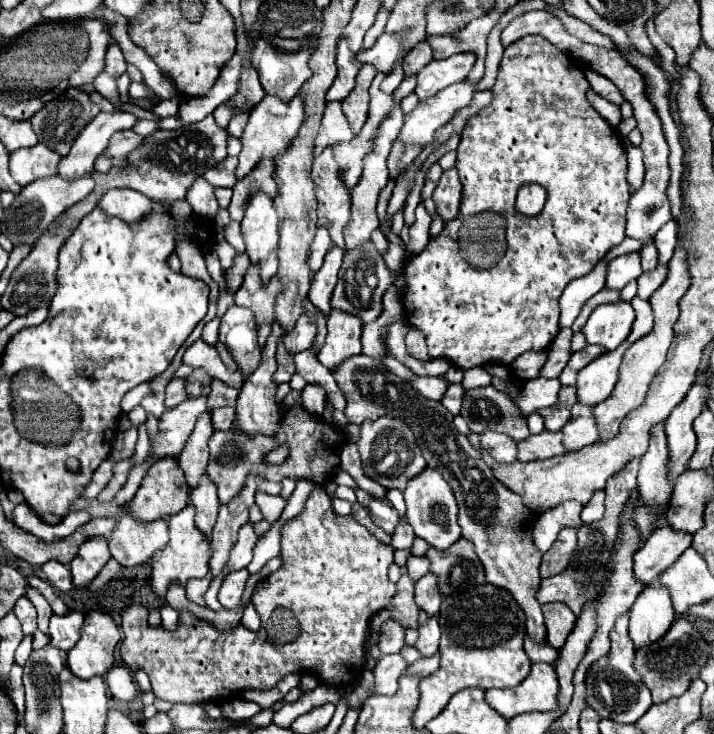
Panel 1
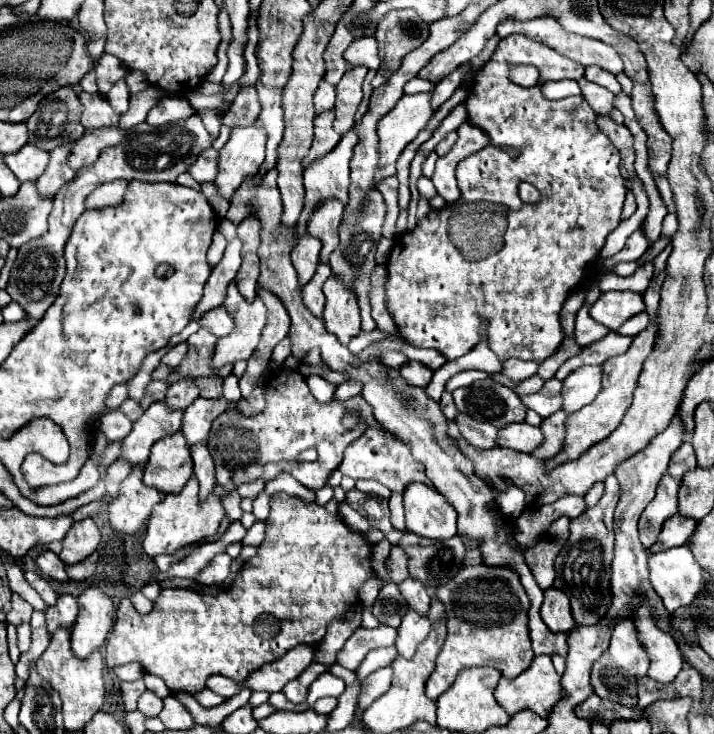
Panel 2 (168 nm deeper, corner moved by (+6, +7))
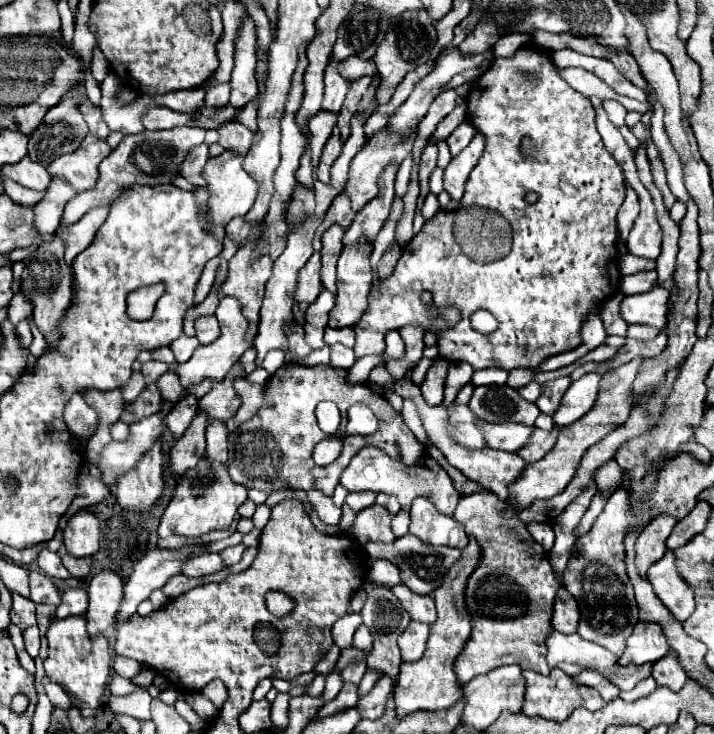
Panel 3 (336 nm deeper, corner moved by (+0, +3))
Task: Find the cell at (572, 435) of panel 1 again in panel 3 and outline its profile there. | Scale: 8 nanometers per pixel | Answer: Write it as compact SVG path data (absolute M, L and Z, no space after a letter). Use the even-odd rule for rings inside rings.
M555 425L551 431L535 429L535 431L533 431L533 437L531 437L529 443L519 451L519 455L521 455L527 463L539 461L539 459L545 457L545 455L553 449L553 445L557 443L557 431L559 431L557 425Z

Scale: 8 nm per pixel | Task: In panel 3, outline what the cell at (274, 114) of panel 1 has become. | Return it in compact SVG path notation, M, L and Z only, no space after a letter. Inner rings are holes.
M225 151L219 157L209 159L209 163L205 165L205 181L207 181L207 189L211 191L209 197L209 213L211 213L211 221L217 225L227 225L233 217L237 215L245 215L255 199L257 199L257 181L243 169L243 157L241 153L235 151Z

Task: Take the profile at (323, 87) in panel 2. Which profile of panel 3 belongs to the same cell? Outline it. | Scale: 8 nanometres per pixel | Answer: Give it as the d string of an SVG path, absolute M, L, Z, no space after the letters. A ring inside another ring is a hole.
M319 111L319 113L309 121L309 131L311 131L311 135L313 135L313 139L311 139L313 165L317 165L317 161L319 161L319 157L321 157L321 149L323 149L325 141L329 139L335 123L337 123L337 115L327 113L327 111Z

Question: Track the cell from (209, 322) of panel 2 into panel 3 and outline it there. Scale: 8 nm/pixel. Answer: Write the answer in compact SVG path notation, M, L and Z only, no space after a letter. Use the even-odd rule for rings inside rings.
M199 317L195 321L195 329L197 329L197 339L203 345L209 345L217 339L217 335L221 335L221 327L217 323L217 317Z

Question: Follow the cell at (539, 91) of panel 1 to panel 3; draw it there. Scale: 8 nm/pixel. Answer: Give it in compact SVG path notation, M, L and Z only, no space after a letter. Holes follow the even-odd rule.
M525 45L515 57L493 61L485 73L473 79L467 95L467 111L475 129L485 137L485 153L467 179L455 217L453 211L439 211L425 221L423 229L405 245L393 273L373 283L369 307L361 321L353 325L357 335L353 349L357 357L381 355L385 351L383 337L389 331L415 323L437 335L439 357L447 361L465 361L473 369L537 369L547 357L575 349L581 343L579 327L583 317L617 291L622 275L611 257L617 255L617 211L625 199L625 175L621 175L621 167L601 143L589 99L561 79L559 67L547 53ZM525 69L537 75L535 83L525 81ZM523 137L531 137L535 143L535 155L529 159L523 159L519 151ZM529 191L539 195L539 201L533 205L525 201L525 193ZM481 209L493 209L503 217L481 215ZM423 291L433 295L437 309L437 317L433 319L421 301ZM445 307L459 309L461 319L455 327L445 327ZM479 309L497 317L499 327L495 333L483 335L471 327L469 317Z

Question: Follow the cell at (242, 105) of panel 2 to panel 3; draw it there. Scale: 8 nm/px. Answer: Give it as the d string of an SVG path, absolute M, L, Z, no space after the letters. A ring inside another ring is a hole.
M229 121L219 127L219 143L229 151L247 153L249 147L253 145L253 139L255 139L255 131L247 129L239 121Z

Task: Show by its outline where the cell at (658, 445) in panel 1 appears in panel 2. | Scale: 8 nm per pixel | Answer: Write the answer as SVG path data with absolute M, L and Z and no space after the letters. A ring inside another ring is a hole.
M669 473L663 475L655 499L647 505L647 509L639 519L639 539L645 551L649 551L649 547L657 541L657 535L665 519L677 513L677 491L679 485L671 479L671 475Z

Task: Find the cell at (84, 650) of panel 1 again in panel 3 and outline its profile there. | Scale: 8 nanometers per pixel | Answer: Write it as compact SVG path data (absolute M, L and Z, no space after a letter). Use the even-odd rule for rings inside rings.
M103 571L89 581L89 607L85 613L91 639L107 631L115 623L117 609L123 599L123 579L111 571Z

